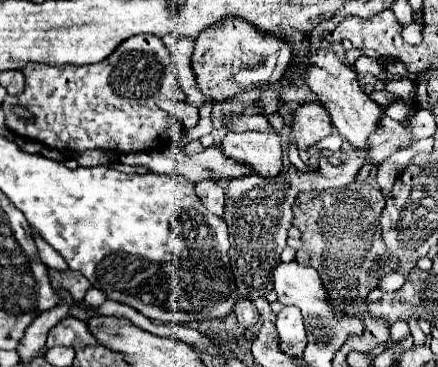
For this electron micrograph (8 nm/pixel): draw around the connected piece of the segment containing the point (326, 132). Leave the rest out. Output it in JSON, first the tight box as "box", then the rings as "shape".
{"box":[290,100,332,150],"shape":[[[318,100],[302,104],[292,118],[292,132],[290,142],[296,144],[300,150],[306,150],[314,142],[332,134],[332,122],[328,110]]]}

